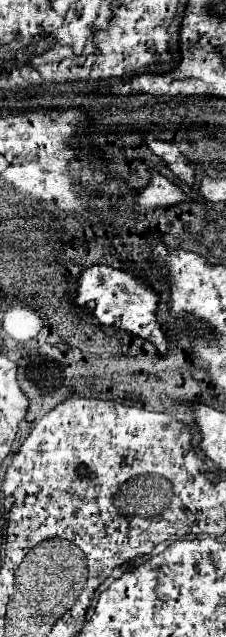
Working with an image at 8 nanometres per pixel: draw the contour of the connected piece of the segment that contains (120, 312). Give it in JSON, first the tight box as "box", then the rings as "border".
{"box":[75,266,167,350],"border":[[[91,266],[79,274],[77,290],[75,290],[75,304],[85,306],[89,300],[95,302],[95,318],[103,326],[115,326],[121,330],[127,330],[135,336],[141,336],[157,346],[157,350],[167,350],[167,338],[163,328],[157,324],[155,318],[155,306],[159,296],[141,280],[133,278],[127,272],[115,270],[111,266]]]}

